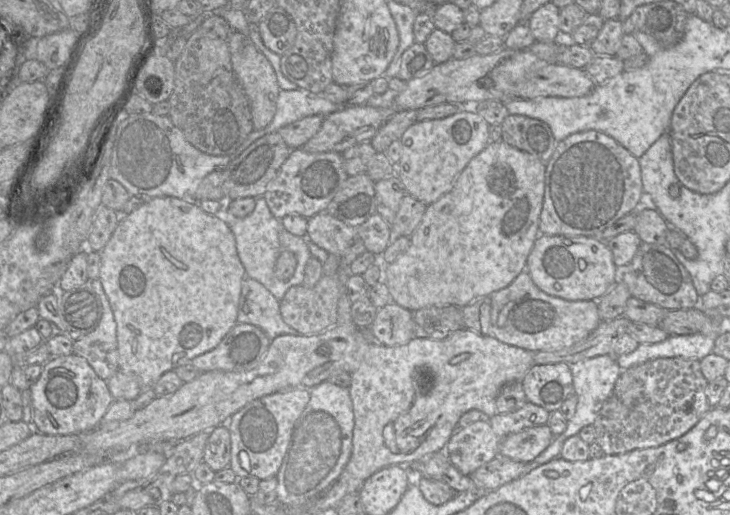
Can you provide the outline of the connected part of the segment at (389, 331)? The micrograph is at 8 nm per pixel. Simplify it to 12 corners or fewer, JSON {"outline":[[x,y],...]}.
{"outline":[[390,302],[366,331],[382,345],[416,337],[414,313]]}

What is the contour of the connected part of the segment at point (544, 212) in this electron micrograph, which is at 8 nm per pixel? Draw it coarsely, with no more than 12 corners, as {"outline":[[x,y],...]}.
{"outline":[[596,130],[556,143],[540,234],[601,236],[637,211],[638,158]]}

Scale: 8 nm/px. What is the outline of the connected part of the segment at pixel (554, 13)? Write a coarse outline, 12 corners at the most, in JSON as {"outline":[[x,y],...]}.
{"outline":[[550,1],[530,16],[536,42],[558,42],[560,10]]}

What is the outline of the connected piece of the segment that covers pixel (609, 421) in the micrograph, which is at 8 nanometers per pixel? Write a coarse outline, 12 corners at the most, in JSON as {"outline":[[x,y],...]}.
{"outline":[[698,360],[625,371],[640,400],[611,396],[593,427],[603,454],[663,445],[712,408]]}

